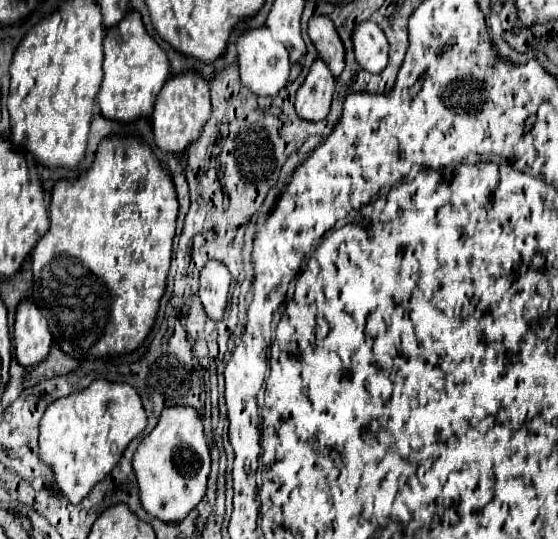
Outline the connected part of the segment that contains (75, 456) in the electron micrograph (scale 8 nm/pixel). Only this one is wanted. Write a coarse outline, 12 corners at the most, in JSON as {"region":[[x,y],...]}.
{"region":[[127,383],[53,401],[39,459],[81,503],[145,429]]}

